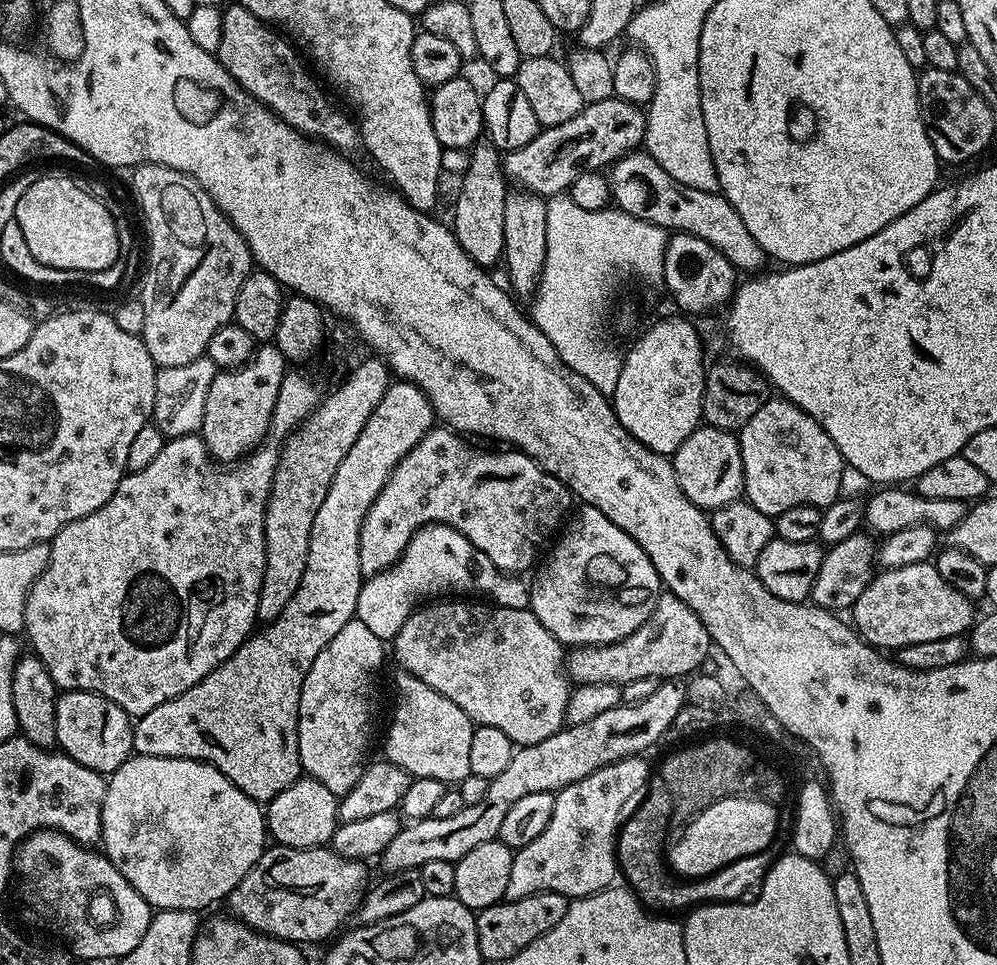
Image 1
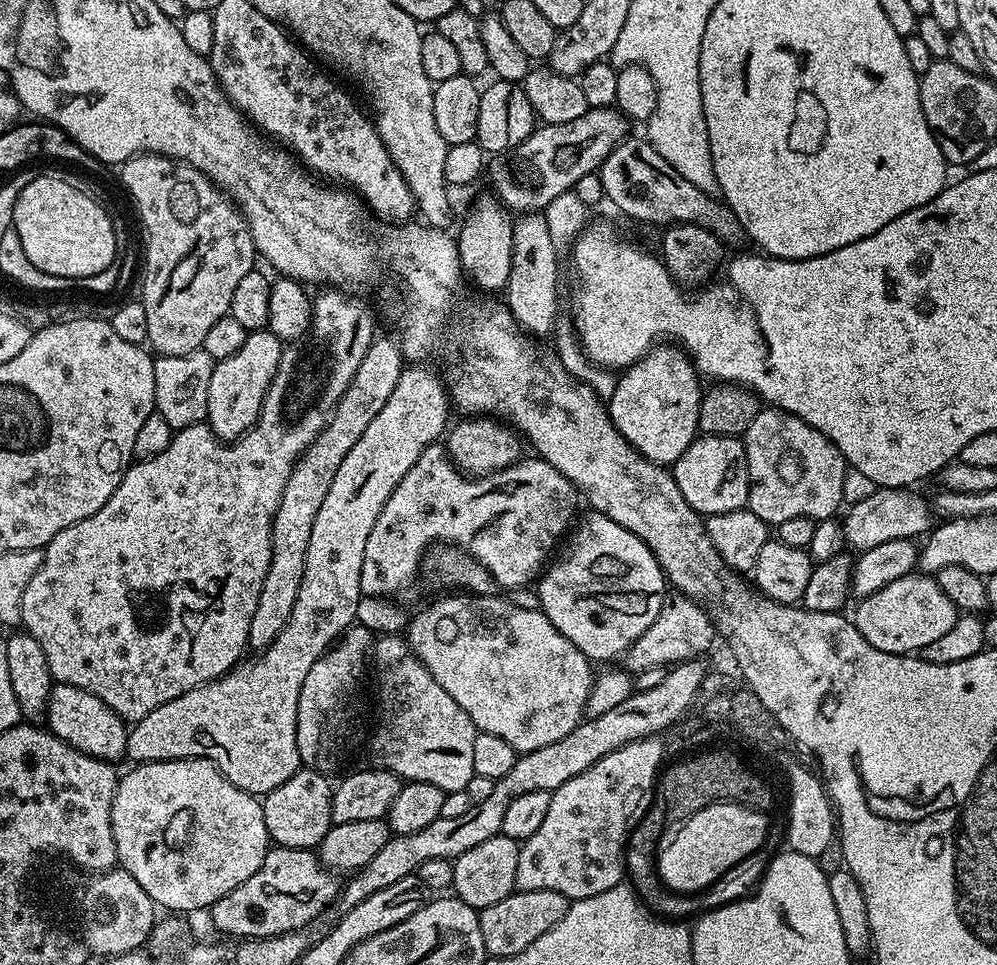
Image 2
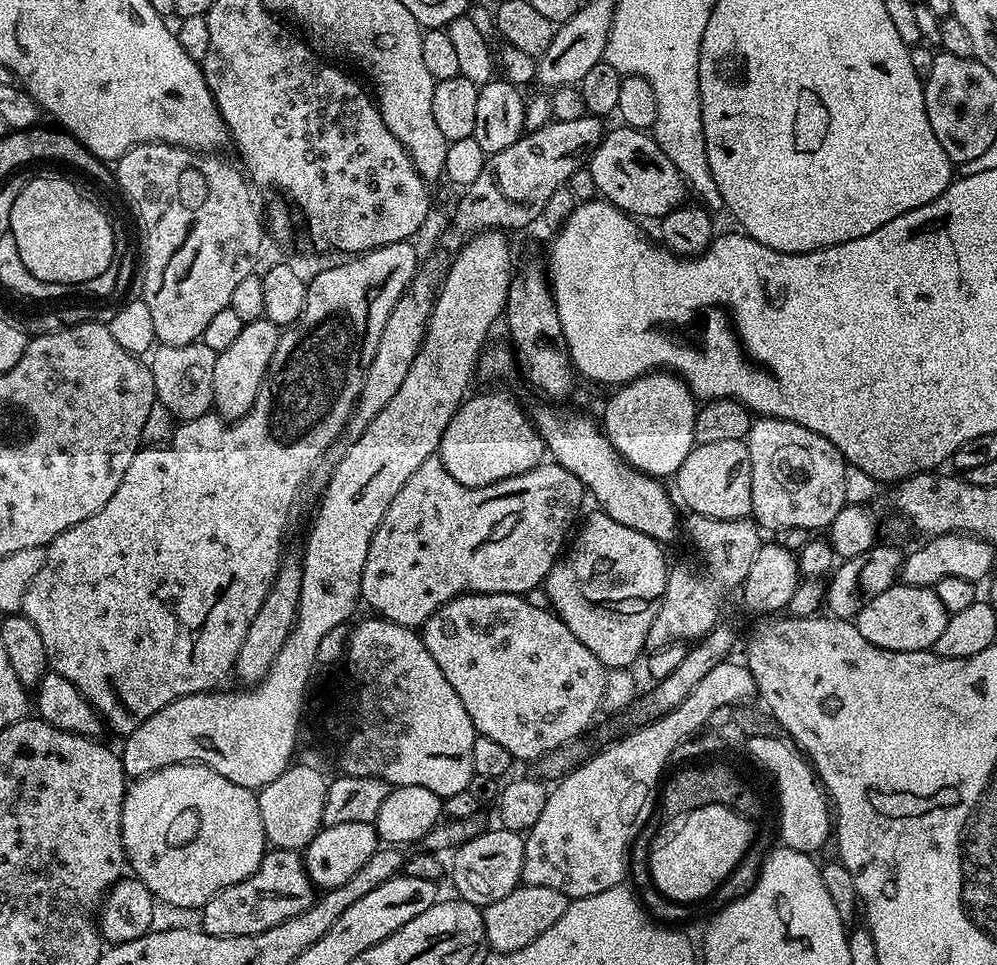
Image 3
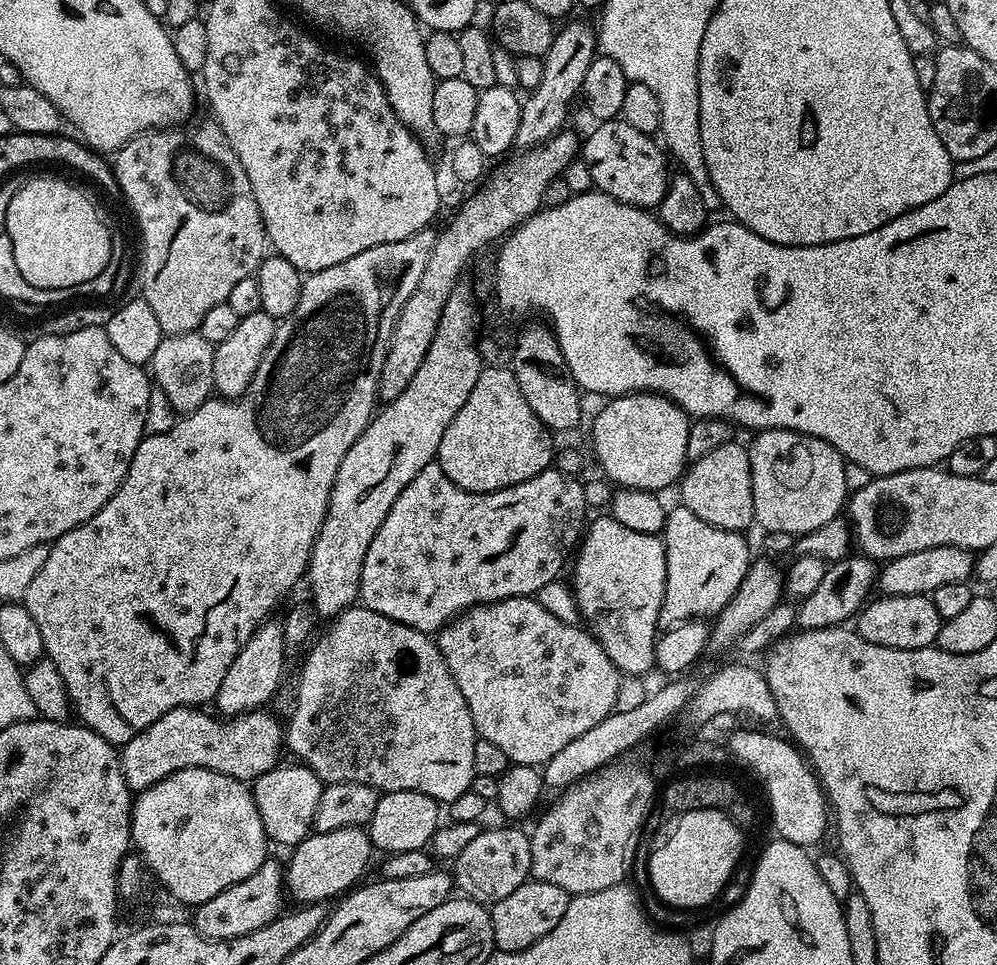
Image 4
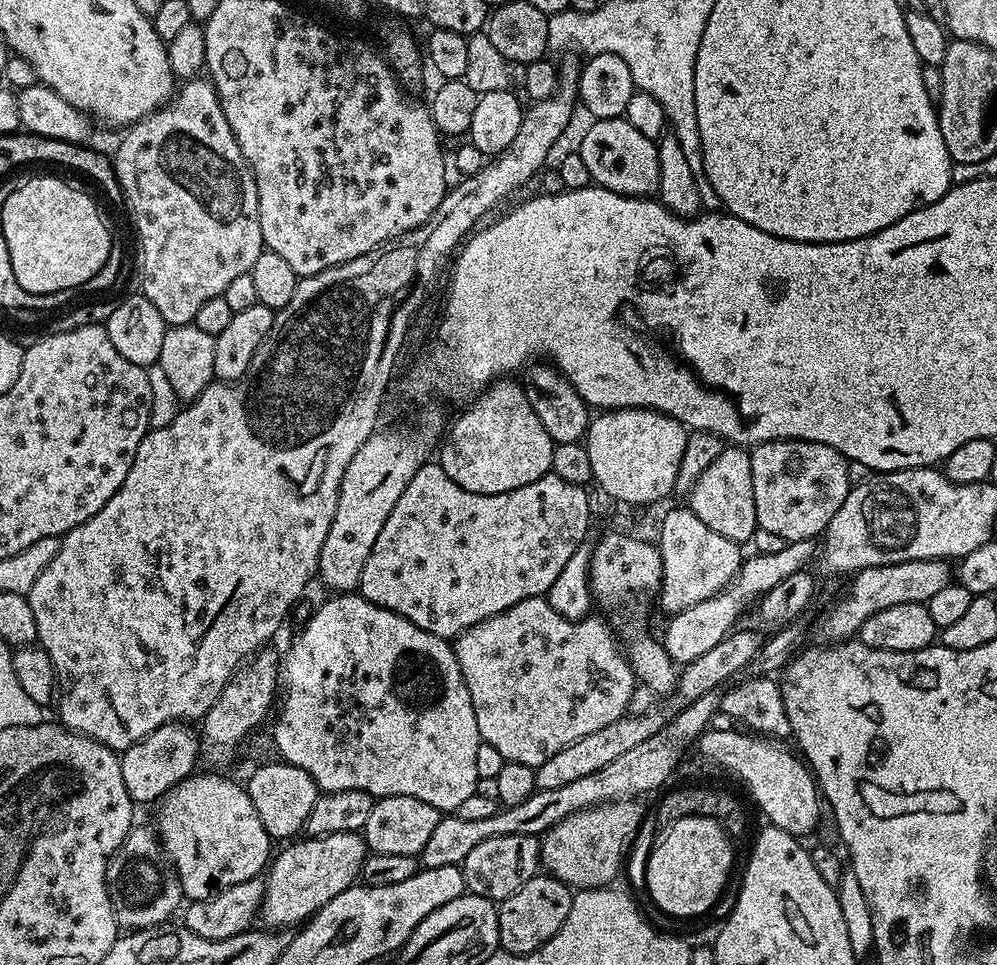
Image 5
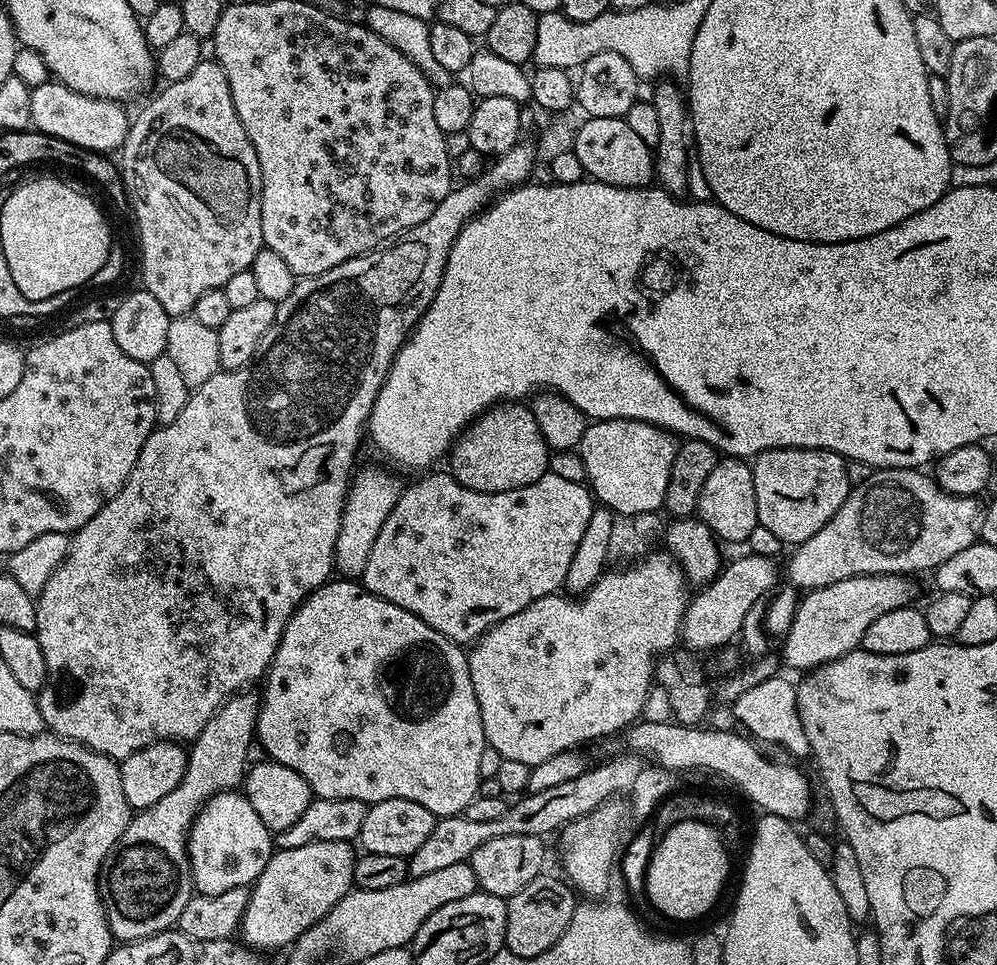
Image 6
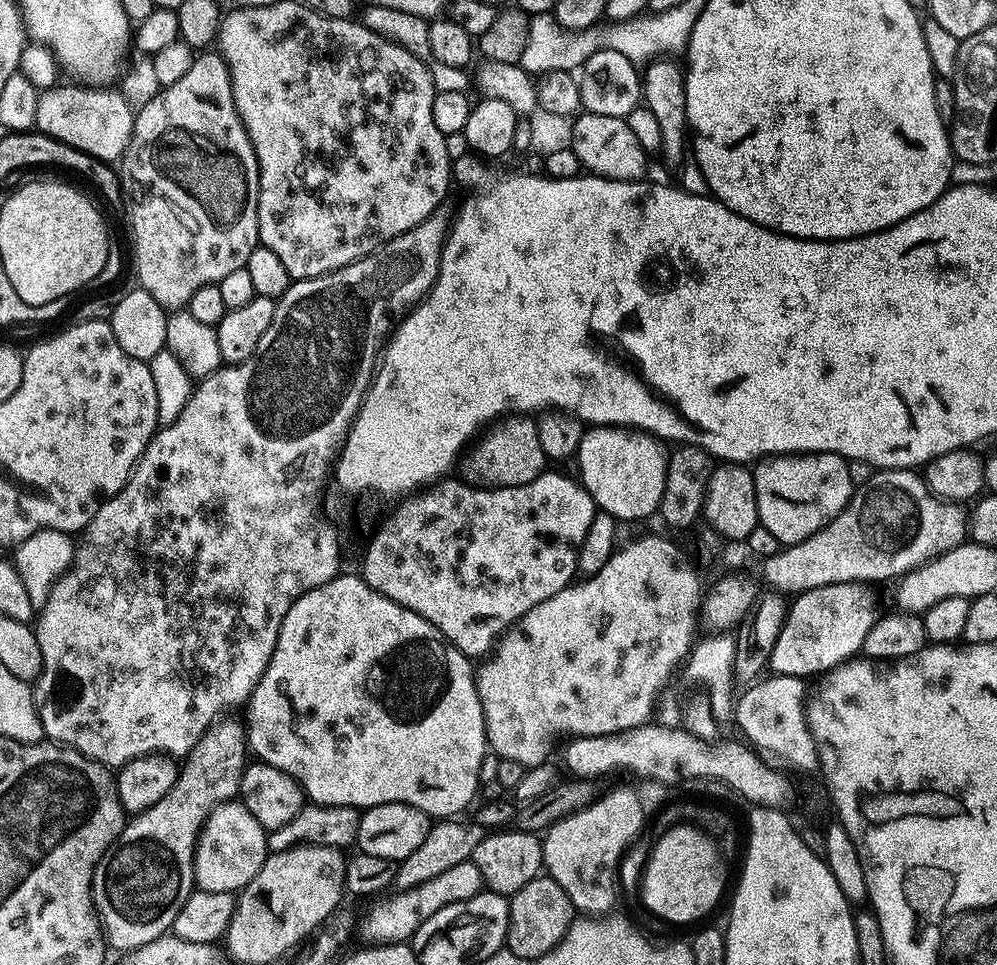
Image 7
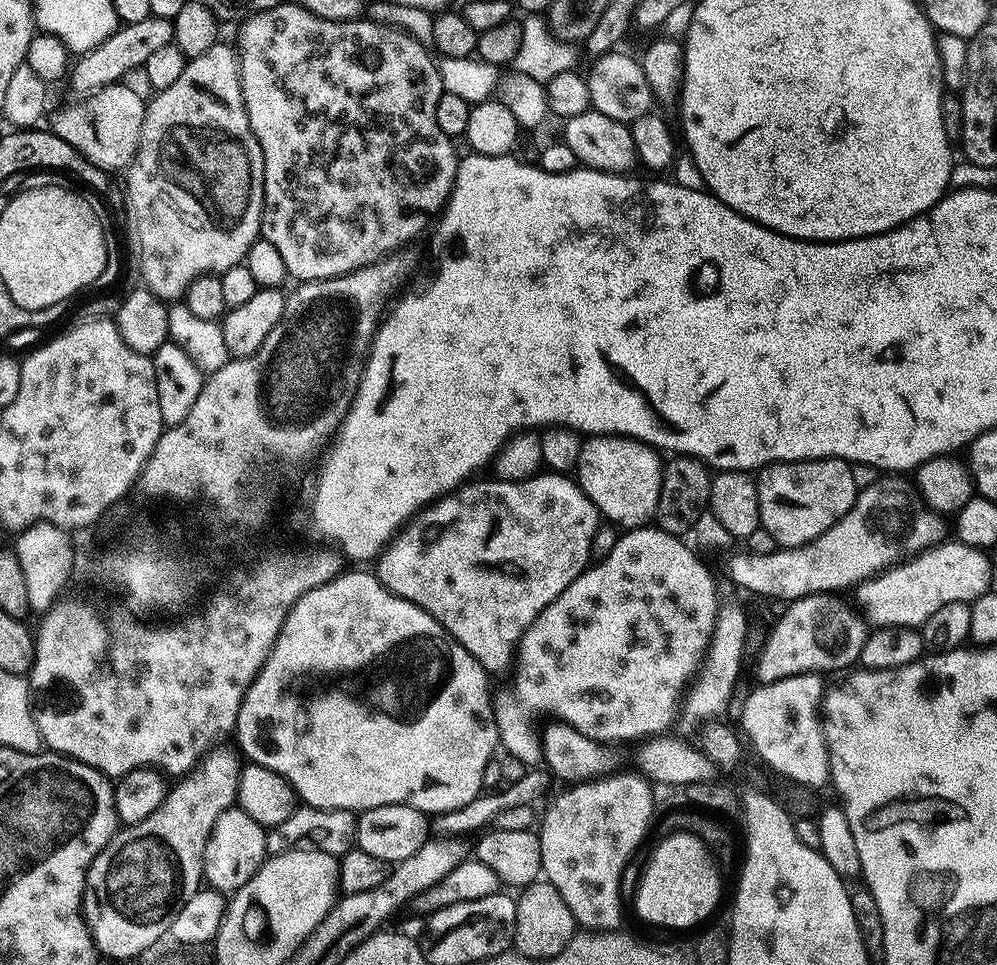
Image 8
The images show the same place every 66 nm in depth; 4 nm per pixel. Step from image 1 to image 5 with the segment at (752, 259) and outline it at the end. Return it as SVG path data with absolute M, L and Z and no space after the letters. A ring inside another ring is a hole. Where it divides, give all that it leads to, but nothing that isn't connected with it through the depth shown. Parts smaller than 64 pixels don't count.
M623 118L593 119L590 124L580 140L578 151L582 162L586 162L586 170L590 170L592 184L623 196L651 197L658 186L657 141L634 130L634 126Z

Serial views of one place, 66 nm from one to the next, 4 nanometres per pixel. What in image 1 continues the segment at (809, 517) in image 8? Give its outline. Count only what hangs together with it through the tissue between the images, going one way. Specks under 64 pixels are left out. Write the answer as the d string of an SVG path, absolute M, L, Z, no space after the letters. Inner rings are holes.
M769 398L746 422L746 426L738 433L740 449L742 450L742 470L744 471L743 495L748 503L753 504L762 514L775 517L782 514L782 510L790 510L792 506L814 506L826 509L834 501L841 499L842 470L844 469L844 455L834 446L830 434L822 430L810 414L806 414L794 402L783 398Z

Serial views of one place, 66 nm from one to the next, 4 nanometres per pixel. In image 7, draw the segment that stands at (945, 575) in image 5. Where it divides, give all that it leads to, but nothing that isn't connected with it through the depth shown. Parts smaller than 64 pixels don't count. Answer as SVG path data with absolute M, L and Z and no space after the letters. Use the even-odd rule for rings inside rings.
M863 583L831 584L799 593L791 601L788 616L784 619L778 640L774 642L772 653L768 658L768 668L777 676L809 678L808 676L816 675L819 677L821 674L837 668L840 664L847 664L863 649L866 634L870 634L870 626L874 626L874 622L878 618L876 600L864 588L867 587Z

